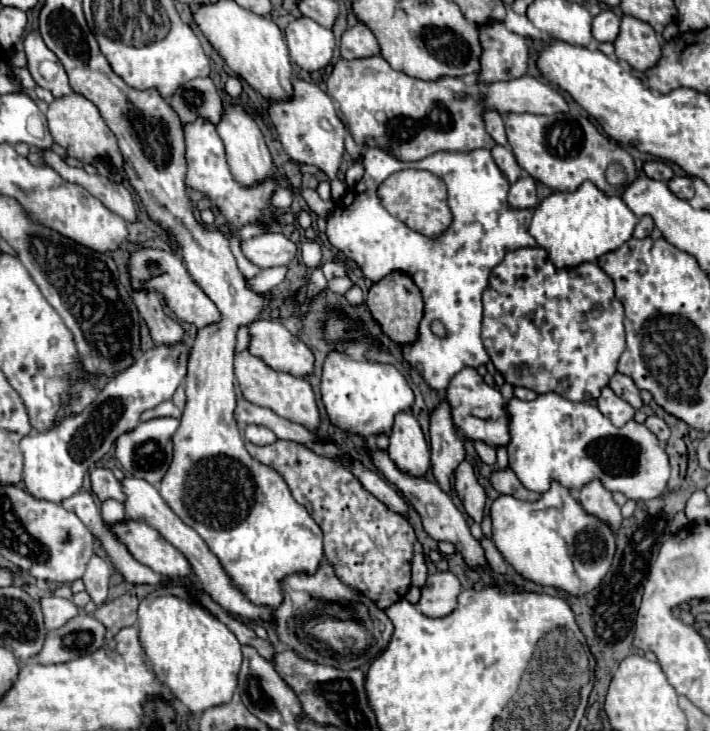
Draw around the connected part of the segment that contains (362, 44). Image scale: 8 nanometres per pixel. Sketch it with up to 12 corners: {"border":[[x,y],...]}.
{"border":[[364,23],[344,31],[340,55],[362,59],[380,53]]}

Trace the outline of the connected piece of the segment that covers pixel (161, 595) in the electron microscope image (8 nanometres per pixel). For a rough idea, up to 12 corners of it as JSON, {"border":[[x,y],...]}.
{"border":[[184,587],[142,599],[146,661],[200,713],[232,699],[242,645]]}

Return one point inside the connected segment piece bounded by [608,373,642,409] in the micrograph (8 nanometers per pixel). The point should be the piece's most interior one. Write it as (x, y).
(622, 385)

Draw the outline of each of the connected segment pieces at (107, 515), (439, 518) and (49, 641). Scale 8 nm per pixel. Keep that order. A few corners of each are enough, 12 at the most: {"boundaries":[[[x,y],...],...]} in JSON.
{"boundaries":[[[112,499],[102,503],[106,523],[124,519],[124,507]],[[386,451],[374,465],[418,511],[424,531],[450,541],[470,567],[486,563],[480,543],[428,479],[400,473]],[[82,613],[46,635],[36,661],[50,665],[90,655],[106,627]]]}

